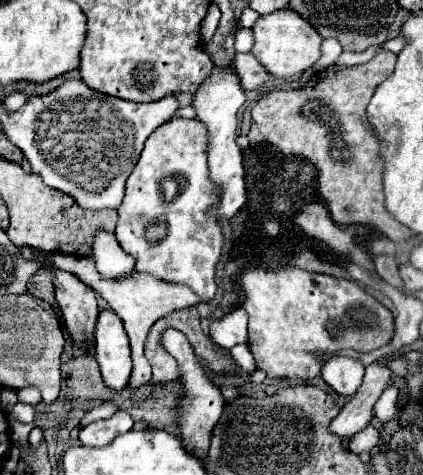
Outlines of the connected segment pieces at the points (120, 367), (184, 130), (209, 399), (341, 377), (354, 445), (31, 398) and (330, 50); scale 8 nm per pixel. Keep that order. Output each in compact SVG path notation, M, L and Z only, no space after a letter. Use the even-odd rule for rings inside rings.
M102 311L98 317L94 357L100 365L104 385L122 391L130 379L132 359L122 319L118 319L114 311Z
M172 117L168 123L158 127L144 145L144 151L140 153L140 159L136 167L132 169L128 181L126 181L126 193L124 201L118 207L118 225L116 225L116 237L124 251L128 251L136 259L136 269L144 273L158 275L160 279L166 279L170 283L186 283L188 287L194 287L198 295L202 295L202 301L210 301L216 293L216 265L222 257L222 245L224 235L222 227L218 225L218 219L214 219L208 209L218 207L220 189L210 179L208 173L208 135L206 125L198 119L184 119L184 117ZM168 175L182 175L186 181L180 187L178 195L172 201L164 201L160 193L160 181Z
M170 329L164 333L164 347L166 351L178 361L178 367L180 367L180 373L182 373L182 385L186 389L186 397L182 399L182 407L176 411L178 415L178 423L180 423L180 431L182 431L182 439L186 443L186 449L204 459L206 453L208 453L208 445L210 445L210 433L214 429L214 425L218 423L222 411L224 411L224 397L220 393L220 389L208 379L208 375L204 373L204 369L200 367L188 339L176 331L176 329Z
M332 357L322 365L322 379L344 397L352 397L362 385L364 365L352 357Z
M370 425L370 427L366 427L366 431L360 431L360 433L348 443L348 449L354 451L356 455L360 455L360 453L370 453L378 443L380 443L380 433Z
M30 385L30 387L24 387L24 389L18 389L18 399L22 403L28 403L28 405L38 405L42 403L42 395L40 395L40 389Z
M324 39L324 43L322 43L322 57L314 65L314 71L320 71L320 69L326 69L326 67L334 65L340 53L342 53L342 47L340 47L338 39Z

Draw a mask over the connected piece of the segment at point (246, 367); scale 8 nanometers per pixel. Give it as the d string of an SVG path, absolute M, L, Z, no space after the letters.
M236 345L236 347L232 347L230 355L238 363L238 367L242 367L242 371L246 371L246 373L256 371L256 363L254 363L254 357L252 357L248 345Z

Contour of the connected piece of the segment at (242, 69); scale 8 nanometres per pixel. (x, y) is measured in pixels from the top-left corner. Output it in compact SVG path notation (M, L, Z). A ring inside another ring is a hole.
M236 53L234 69L246 91L252 91L272 79L272 75L258 63L258 59L252 53Z

